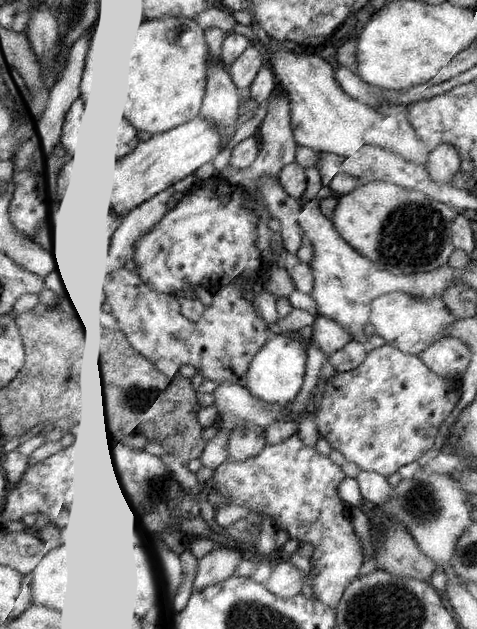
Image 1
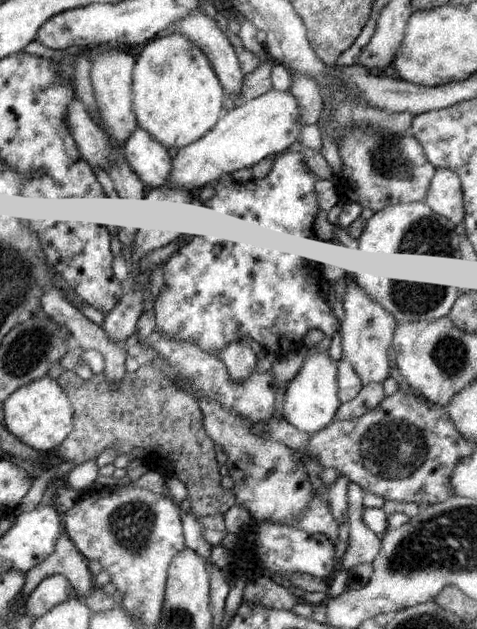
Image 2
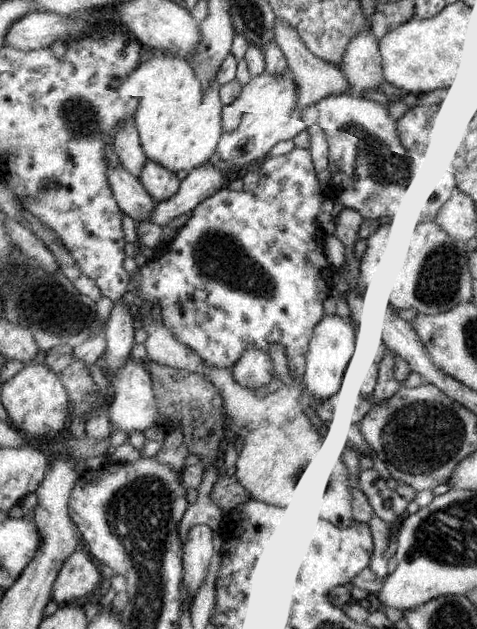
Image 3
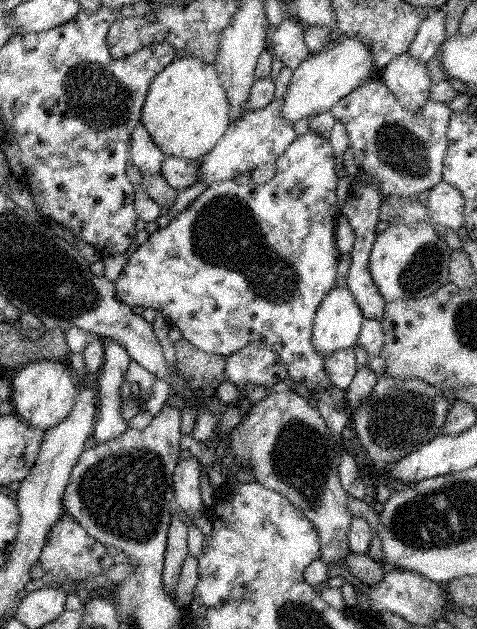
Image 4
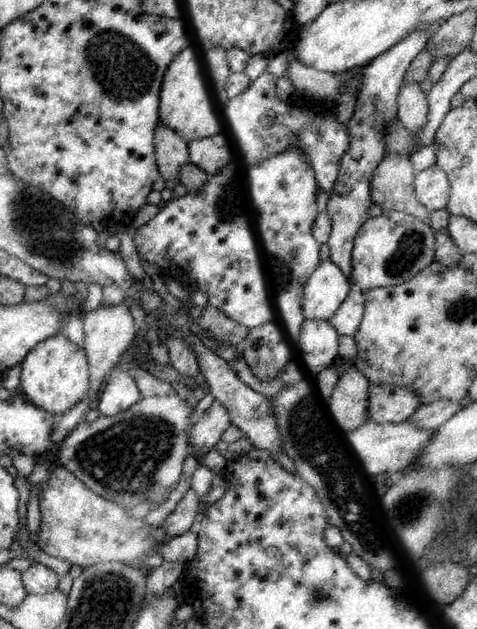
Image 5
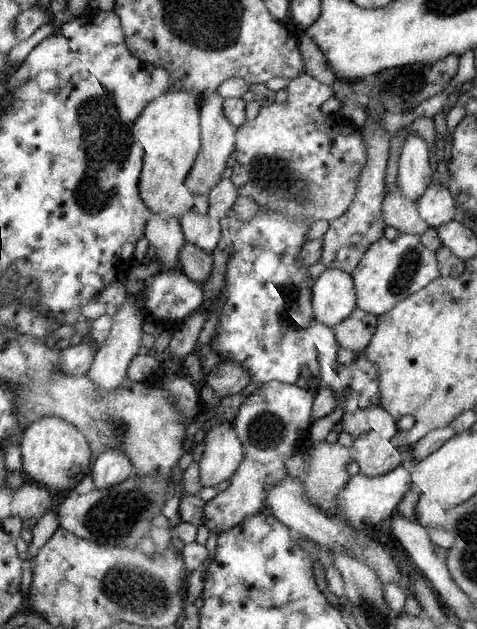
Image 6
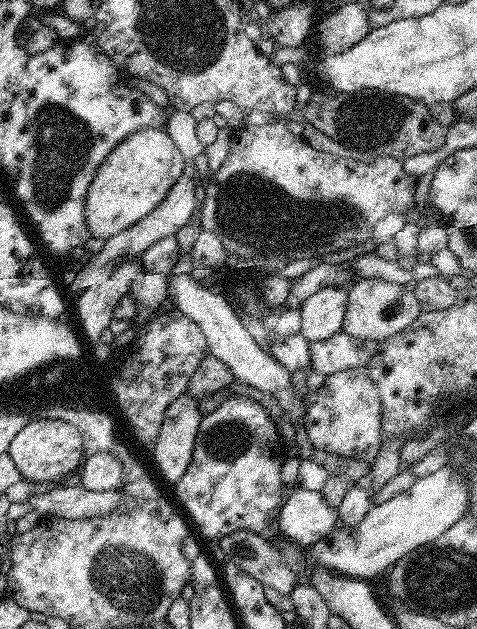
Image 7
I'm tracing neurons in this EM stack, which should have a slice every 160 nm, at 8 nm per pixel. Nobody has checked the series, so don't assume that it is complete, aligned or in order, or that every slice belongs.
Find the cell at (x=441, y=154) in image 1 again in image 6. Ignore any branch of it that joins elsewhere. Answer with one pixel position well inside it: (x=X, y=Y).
(x=436, y=207)

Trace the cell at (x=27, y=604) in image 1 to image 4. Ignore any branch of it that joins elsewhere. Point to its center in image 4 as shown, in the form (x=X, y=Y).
(x=40, y=607)

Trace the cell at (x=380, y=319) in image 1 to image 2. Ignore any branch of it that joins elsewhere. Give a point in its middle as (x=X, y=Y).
(x=438, y=361)

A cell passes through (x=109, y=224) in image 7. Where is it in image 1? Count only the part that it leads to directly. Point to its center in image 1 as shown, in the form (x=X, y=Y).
(x=162, y=84)

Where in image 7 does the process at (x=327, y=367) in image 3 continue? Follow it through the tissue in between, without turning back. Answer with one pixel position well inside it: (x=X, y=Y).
(x=323, y=314)

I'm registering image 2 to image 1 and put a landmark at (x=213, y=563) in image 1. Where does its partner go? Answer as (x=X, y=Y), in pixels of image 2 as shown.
(x=252, y=604)

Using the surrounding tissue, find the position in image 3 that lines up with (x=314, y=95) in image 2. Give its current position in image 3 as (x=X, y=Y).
(x=286, y=91)

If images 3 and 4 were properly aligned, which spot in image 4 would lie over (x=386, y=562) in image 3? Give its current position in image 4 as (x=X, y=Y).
(x=356, y=542)

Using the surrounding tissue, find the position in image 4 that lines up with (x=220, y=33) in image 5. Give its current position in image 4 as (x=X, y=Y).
(x=242, y=48)

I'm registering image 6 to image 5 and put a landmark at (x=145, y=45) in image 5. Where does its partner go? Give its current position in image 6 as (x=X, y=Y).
(x=111, y=91)

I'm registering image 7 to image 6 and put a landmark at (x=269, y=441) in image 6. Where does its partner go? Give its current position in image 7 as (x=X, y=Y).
(x=226, y=452)

